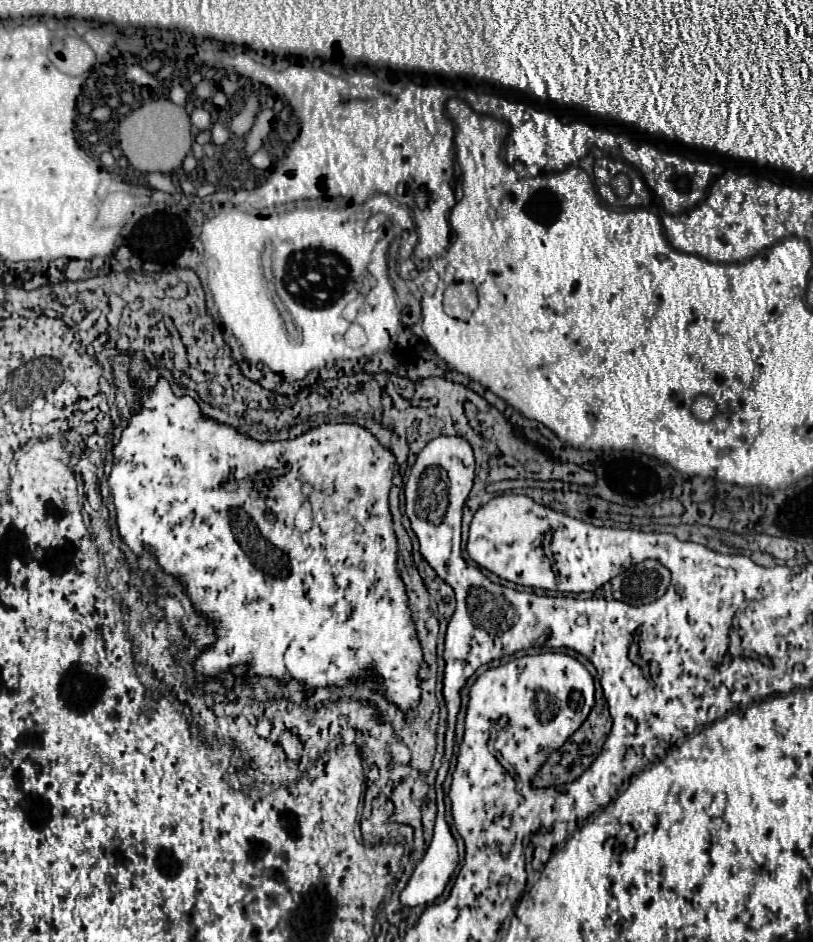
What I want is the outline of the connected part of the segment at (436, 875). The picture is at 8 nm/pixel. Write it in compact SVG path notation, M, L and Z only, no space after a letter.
M438 788L436 792L436 802L438 802L438 816L436 816L436 826L434 826L434 838L428 846L428 850L424 852L422 860L418 862L418 866L414 868L412 872L412 878L410 882L406 884L404 892L400 894L400 902L404 906L424 906L424 904L432 904L446 888L450 876L454 874L456 866L458 866L458 848L456 848L456 842L450 834L450 828L444 820L444 796L442 796L442 788Z

